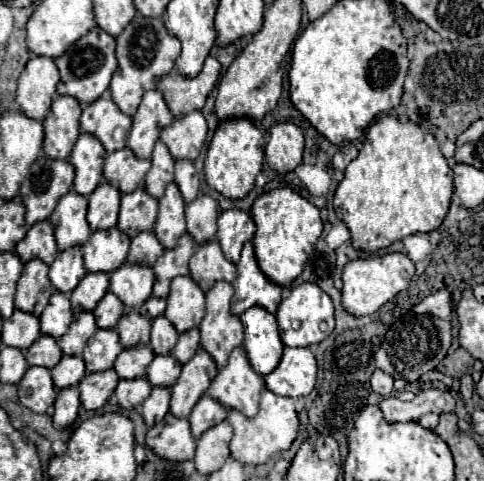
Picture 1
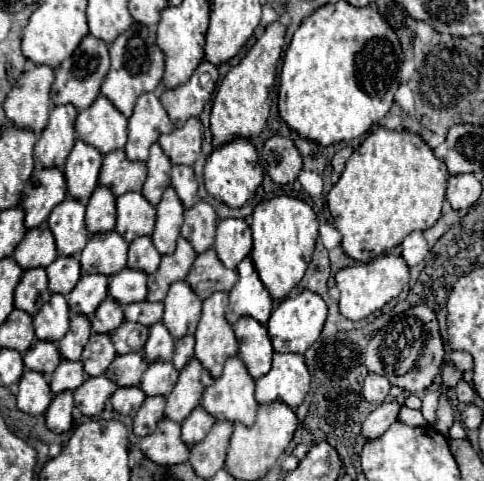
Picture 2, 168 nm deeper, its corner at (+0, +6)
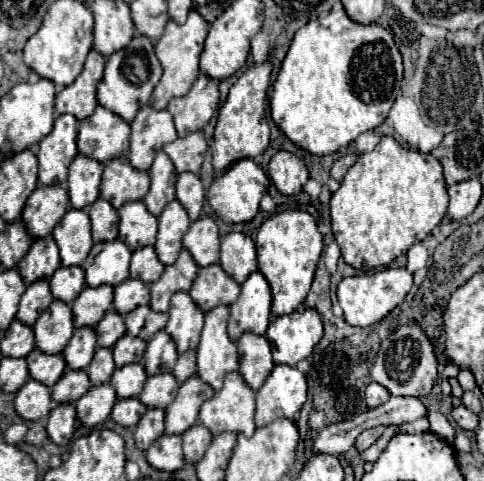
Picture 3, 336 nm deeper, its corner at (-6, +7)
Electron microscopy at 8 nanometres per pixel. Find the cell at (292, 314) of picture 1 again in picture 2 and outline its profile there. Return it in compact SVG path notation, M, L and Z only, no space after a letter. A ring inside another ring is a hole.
M304 290L300 294L292 294L286 300L282 300L272 310L272 316L270 316L268 324L266 324L274 352L304 354L320 338L320 332L322 332L324 322L326 322L326 314L328 314L326 302L318 294L314 294L310 290Z

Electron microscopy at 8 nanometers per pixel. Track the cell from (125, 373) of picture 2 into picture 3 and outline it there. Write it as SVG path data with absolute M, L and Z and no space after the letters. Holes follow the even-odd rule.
M128 363L112 373L110 383L114 385L118 397L138 397L146 379L148 375L140 363Z

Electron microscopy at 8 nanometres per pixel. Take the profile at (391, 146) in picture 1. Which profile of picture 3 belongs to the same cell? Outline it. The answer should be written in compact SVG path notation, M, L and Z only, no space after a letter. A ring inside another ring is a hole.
M382 137L374 151L360 153L330 201L334 237L344 261L356 269L392 263L410 245L426 239L446 209L448 193L442 163L430 153L402 147L394 137Z

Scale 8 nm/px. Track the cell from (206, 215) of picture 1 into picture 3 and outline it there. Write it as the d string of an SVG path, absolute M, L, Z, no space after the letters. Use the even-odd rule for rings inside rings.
M200 217L198 221L192 221L182 239L182 245L192 253L196 265L208 267L218 263L220 235L216 221L212 217Z

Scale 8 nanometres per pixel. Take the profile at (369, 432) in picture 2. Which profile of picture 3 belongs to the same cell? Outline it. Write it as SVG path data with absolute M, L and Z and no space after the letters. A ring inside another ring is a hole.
M380 425L380 427L372 427L372 429L366 429L366 431L362 431L360 433L360 437L356 439L356 443L354 443L354 447L358 449L358 451L364 451L364 449L368 449L382 433L384 433L384 425Z

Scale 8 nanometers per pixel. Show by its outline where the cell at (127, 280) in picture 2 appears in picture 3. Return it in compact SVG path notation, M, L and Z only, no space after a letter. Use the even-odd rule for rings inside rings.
M128 277L126 281L122 281L120 285L114 287L114 309L124 315L140 305L148 305L150 303L150 291L148 285L140 279L132 279Z

